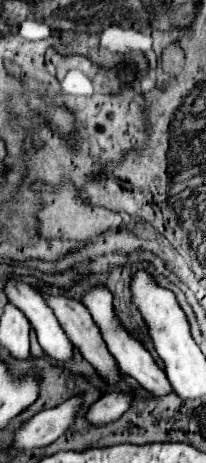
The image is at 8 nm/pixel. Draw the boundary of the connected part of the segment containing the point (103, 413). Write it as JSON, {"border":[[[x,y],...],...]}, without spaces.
{"border":[[[110,392],[102,396],[86,414],[90,424],[108,424],[120,418],[132,406],[134,394],[132,392]]]}

